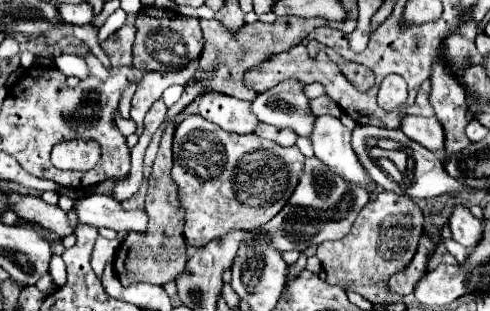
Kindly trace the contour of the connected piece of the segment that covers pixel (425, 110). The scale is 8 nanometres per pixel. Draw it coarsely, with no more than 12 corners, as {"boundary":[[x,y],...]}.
{"boundary":[[424,81],[416,103],[400,110],[400,117],[432,117],[434,109],[428,101],[430,81]]}

